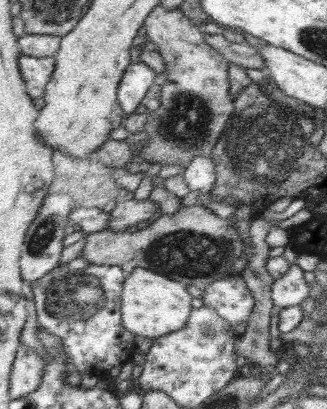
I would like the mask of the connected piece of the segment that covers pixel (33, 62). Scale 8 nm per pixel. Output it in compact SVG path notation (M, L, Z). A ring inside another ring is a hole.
M21 55L19 69L27 87L27 94L33 99L41 98L54 71L54 57L37 58Z

